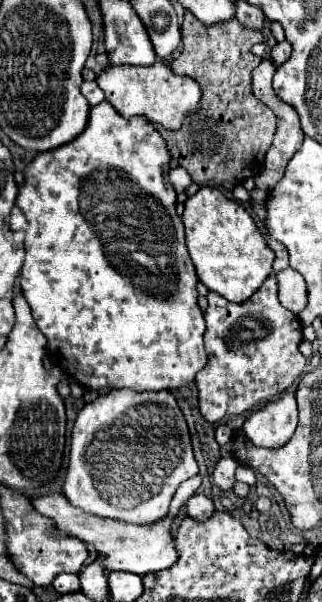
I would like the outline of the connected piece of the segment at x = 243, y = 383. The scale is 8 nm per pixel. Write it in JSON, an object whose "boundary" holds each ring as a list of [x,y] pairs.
{"boundary":[[[274,273],[244,303],[230,303],[218,293],[208,293],[206,299],[204,343],[208,363],[196,373],[196,387],[202,417],[208,423],[218,423],[226,415],[240,415],[260,401],[264,403],[280,395],[280,391],[286,391],[302,375],[306,359],[298,351],[302,323],[278,301]]]}

